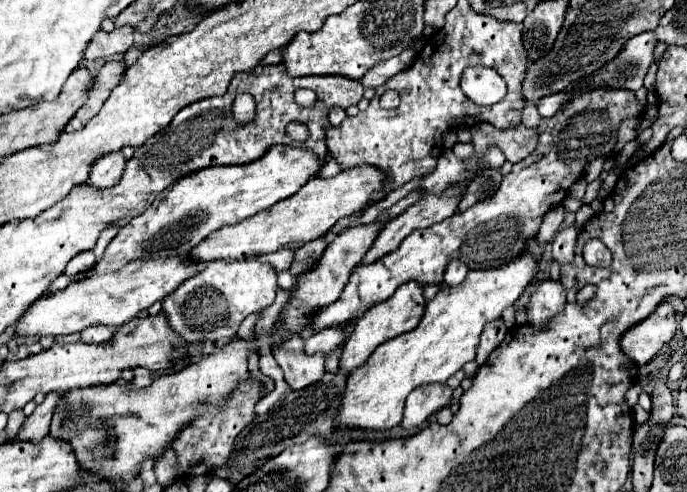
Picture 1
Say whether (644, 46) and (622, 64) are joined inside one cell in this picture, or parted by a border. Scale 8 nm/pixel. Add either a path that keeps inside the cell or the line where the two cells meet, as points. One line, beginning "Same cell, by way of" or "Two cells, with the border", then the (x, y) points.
Same cell, by way of (632, 52)

